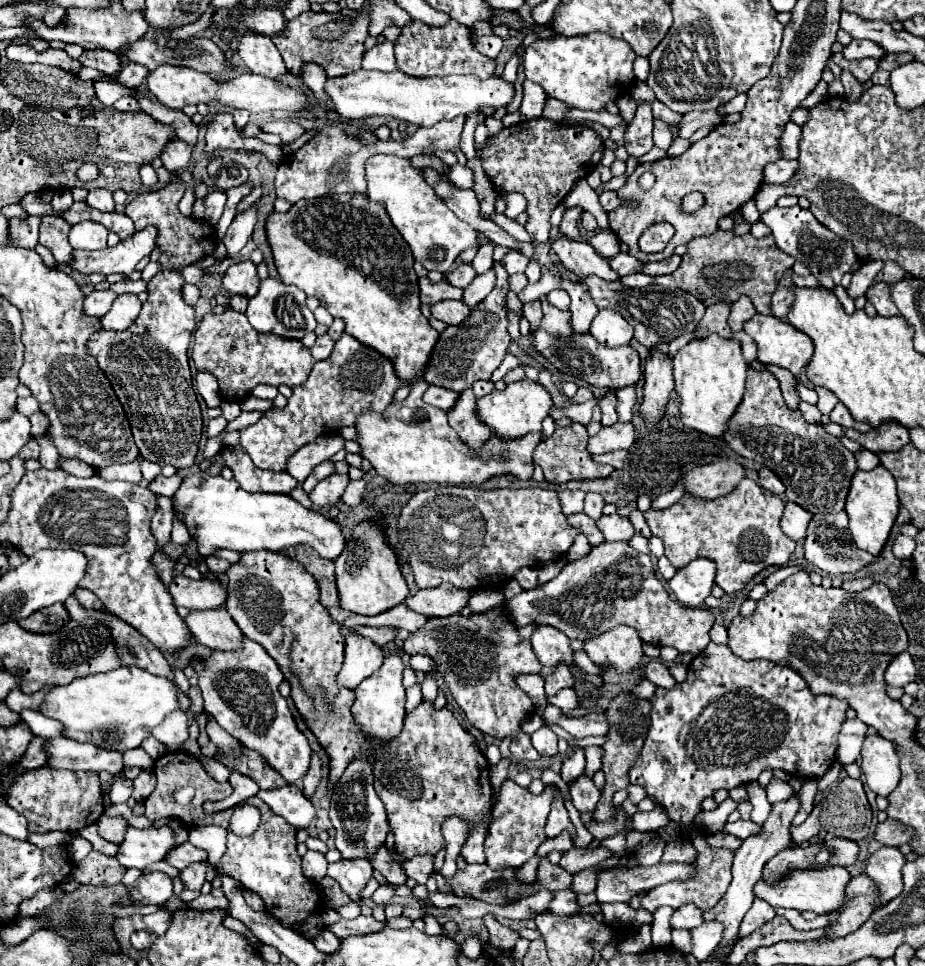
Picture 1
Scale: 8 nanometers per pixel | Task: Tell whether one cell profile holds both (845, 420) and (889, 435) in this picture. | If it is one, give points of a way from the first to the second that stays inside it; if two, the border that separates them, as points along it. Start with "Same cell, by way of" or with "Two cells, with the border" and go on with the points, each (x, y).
Two cells, with the border (844, 430), (853, 428), (858, 432), (866, 433), (869, 432), (871, 429)

